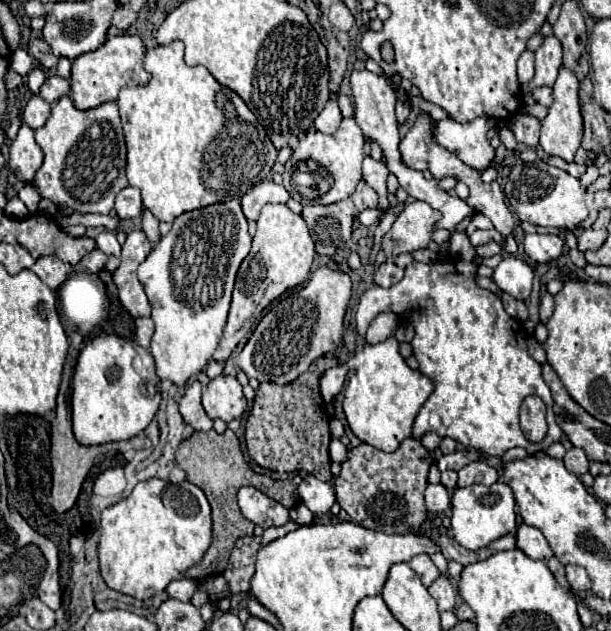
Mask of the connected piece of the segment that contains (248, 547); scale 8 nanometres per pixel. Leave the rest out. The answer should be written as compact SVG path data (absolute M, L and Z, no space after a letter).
M288 521L288 523L283 526L268 528L262 533L261 537L254 537L254 535L252 535L252 537L242 537L242 539L238 539L238 541L236 541L236 547L234 547L232 555L230 555L228 567L226 567L226 571L224 571L224 577L226 577L226 581L228 581L230 589L232 589L232 593L246 593L246 591L250 589L250 579L252 579L252 575L254 575L256 553L258 553L266 543L270 543L274 539L283 537L286 533L294 531L296 527L300 527L300 525L296 525L296 523Z

